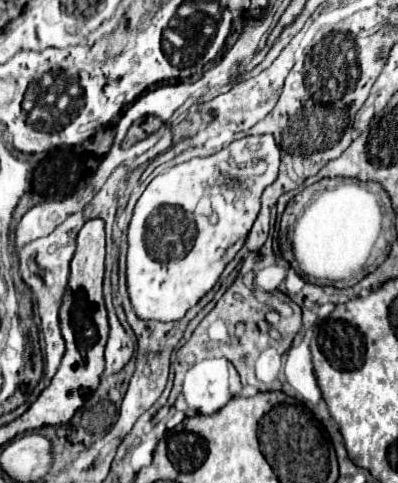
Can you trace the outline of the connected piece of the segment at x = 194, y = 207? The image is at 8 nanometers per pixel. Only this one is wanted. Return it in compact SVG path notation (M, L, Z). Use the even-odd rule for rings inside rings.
M272 134L246 136L246 138L242 138L242 140L232 142L230 146L222 148L220 152L216 152L216 154L212 154L212 156L208 156L208 158L192 158L192 160L184 162L184 164L178 164L178 166L170 168L168 172L158 174L158 176L148 184L148 188L144 190L144 194L142 194L140 200L136 202L136 208L134 208L130 226L128 226L128 260L126 260L128 270L126 270L126 282L128 282L128 296L130 296L130 302L132 302L132 308L134 308L134 312L138 314L138 318L142 318L142 320L158 320L158 322L172 322L172 320L184 318L184 314L186 314L192 306L198 304L198 300L216 284L216 280L220 278L220 274L222 274L222 270L226 268L226 264L228 264L228 262L236 256L236 252L244 246L246 236L248 236L248 232L250 232L250 228L252 228L252 224L254 224L254 220L256 220L256 216L258 216L258 212L260 212L260 196L262 196L264 188L270 186L270 184L276 180L276 176L278 176L278 164L280 164L280 150L278 150L278 146L276 146ZM232 158L234 158L234 162L238 162L240 166L232 166L232 164L230 164ZM242 160L250 160L250 168L248 168L248 170L250 170L252 176L246 178L246 180L242 180L242 182L236 182L236 178L234 178L234 168L244 168L244 166L242 166ZM168 208L180 208L180 210L182 210L182 216L180 216L180 222L182 222L182 224L172 224L172 222L170 222L172 218L170 218L168 212L166 212ZM174 226L184 226L184 232L180 232L180 236L174 236L174 240L168 244L168 248L162 250L162 248L160 248L160 246L162 246L162 240L164 240L164 236L166 236L168 232L174 232Z

